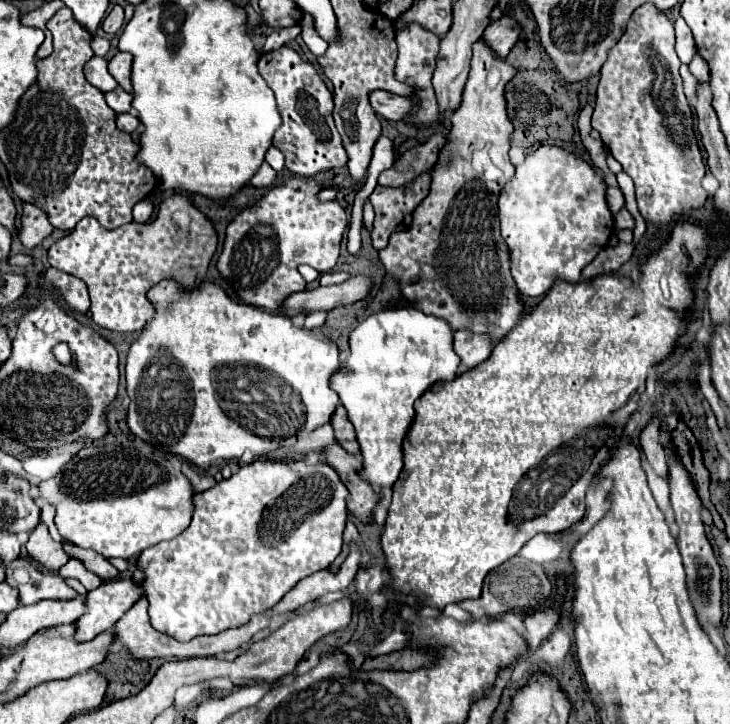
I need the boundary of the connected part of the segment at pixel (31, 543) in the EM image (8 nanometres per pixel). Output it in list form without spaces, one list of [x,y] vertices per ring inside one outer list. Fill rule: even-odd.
[[[40,524],[34,530],[34,534],[30,534],[30,540],[26,542],[26,550],[34,562],[38,562],[42,568],[50,572],[58,572],[68,562],[68,554],[62,550],[62,544],[50,538],[44,524]]]

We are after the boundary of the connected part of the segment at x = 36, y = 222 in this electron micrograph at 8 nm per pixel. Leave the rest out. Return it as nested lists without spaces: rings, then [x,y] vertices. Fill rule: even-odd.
[[[24,204],[22,228],[18,230],[18,236],[26,248],[38,246],[52,230],[54,230],[54,226],[50,224],[48,214],[42,208],[38,208],[34,204]]]

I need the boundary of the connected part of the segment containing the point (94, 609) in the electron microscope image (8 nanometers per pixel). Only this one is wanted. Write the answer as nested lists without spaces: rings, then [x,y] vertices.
[[[130,578],[102,582],[100,588],[86,594],[86,614],[74,622],[74,638],[88,642],[104,630],[110,630],[140,596],[144,596],[142,588]]]

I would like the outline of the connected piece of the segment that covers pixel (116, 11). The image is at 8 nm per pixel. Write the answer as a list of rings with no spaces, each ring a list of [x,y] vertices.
[[[116,4],[116,6],[110,10],[110,14],[106,16],[102,28],[104,28],[108,34],[116,34],[116,32],[122,28],[122,24],[124,24],[124,8],[122,8],[120,4]]]

